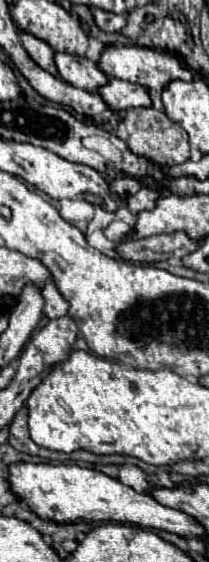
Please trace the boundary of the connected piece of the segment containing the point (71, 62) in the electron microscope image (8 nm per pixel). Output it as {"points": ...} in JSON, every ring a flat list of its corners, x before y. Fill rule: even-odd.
{"points":[[55,52,55,66,65,82,89,92,97,92,97,88,107,82,107,76,97,70,97,64,79,54]]}

